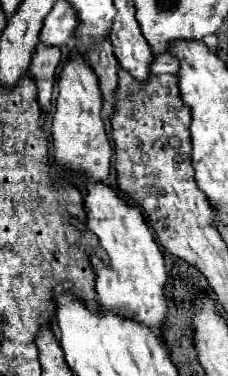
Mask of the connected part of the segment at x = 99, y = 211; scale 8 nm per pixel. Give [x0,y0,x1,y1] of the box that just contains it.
[87,180,167,330]

